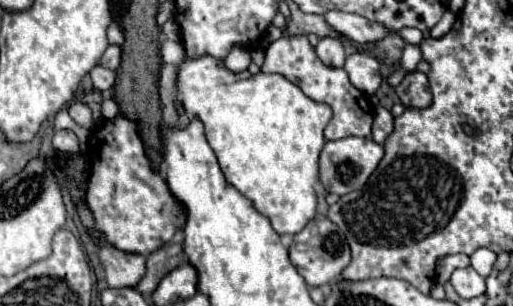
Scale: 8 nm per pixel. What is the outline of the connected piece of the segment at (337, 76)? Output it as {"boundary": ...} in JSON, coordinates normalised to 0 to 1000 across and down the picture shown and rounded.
{"boundary":[[[596,114],[585,121],[546,121],[538,134],[530,134],[519,160],[519,193],[511,212],[515,239],[546,239],[558,258],[565,258],[569,271],[577,271],[604,324],[612,330],[628,330],[639,337],[651,363],[632,448],[643,454],[667,454],[678,441],[698,441],[698,448],[721,448],[725,441],[725,395],[729,395],[729,363],[725,363],[725,337],[717,324],[717,310],[710,310],[702,291],[694,291],[674,232],[659,225],[659,219],[639,219],[632,212],[612,154],[604,147]]]}

